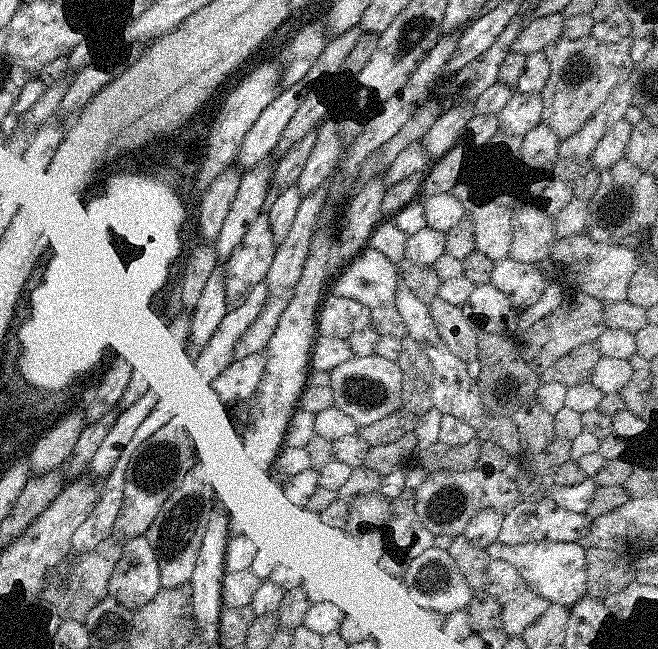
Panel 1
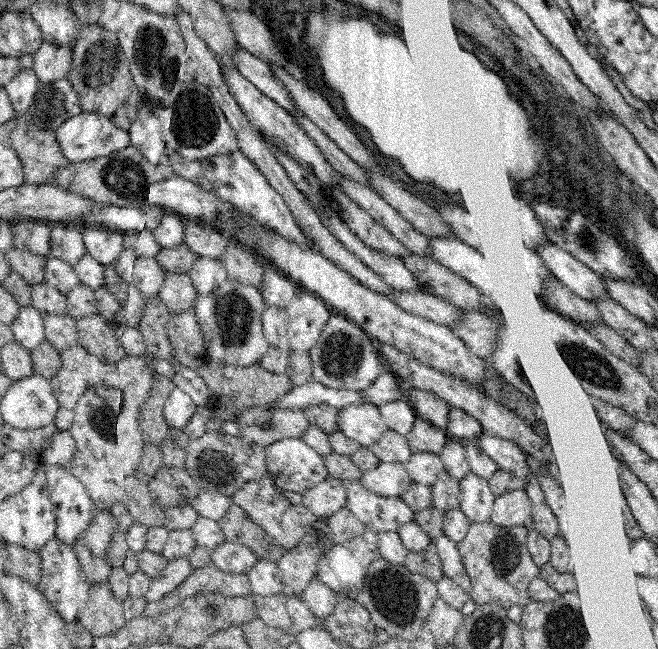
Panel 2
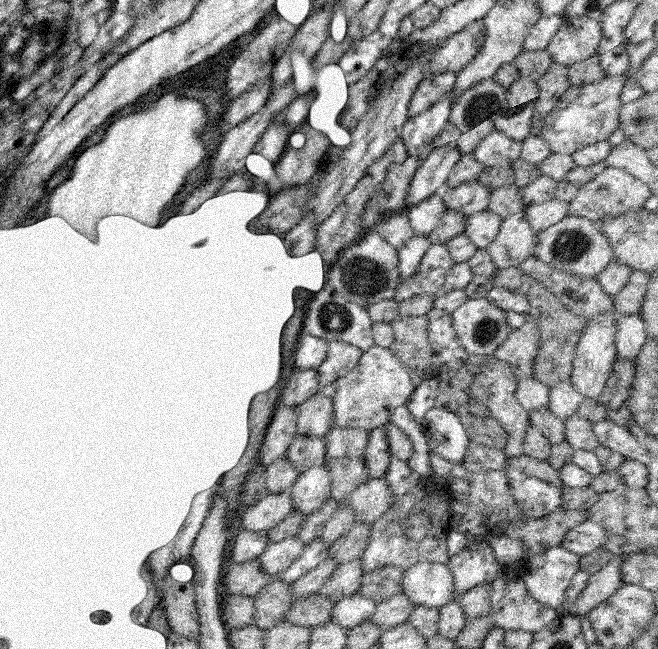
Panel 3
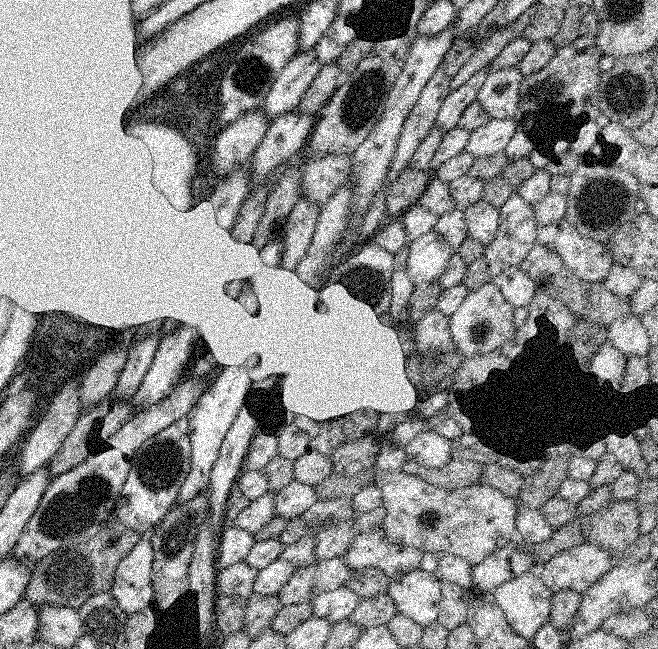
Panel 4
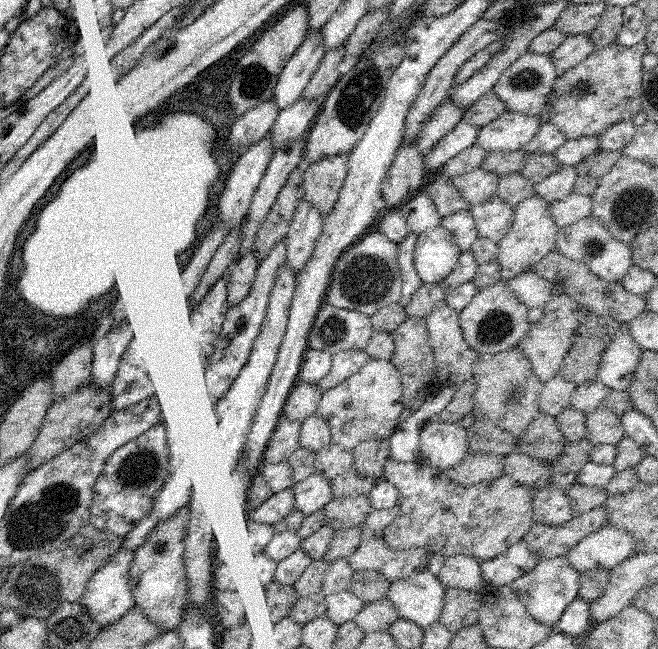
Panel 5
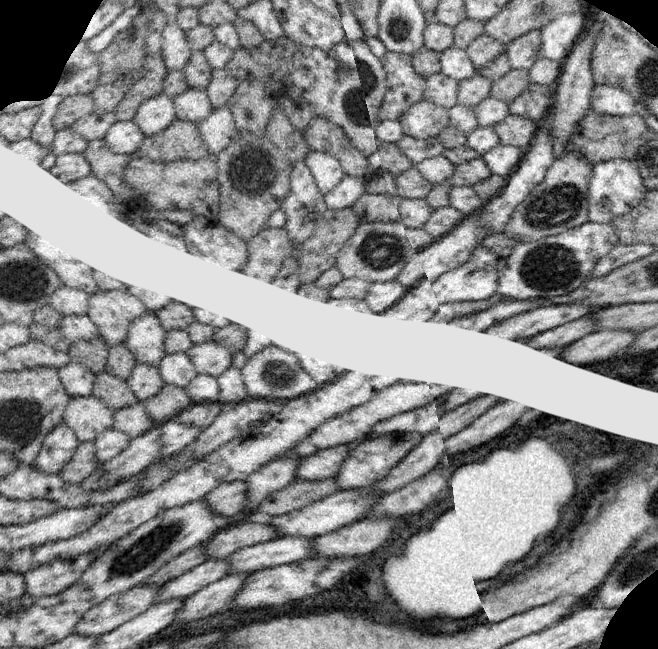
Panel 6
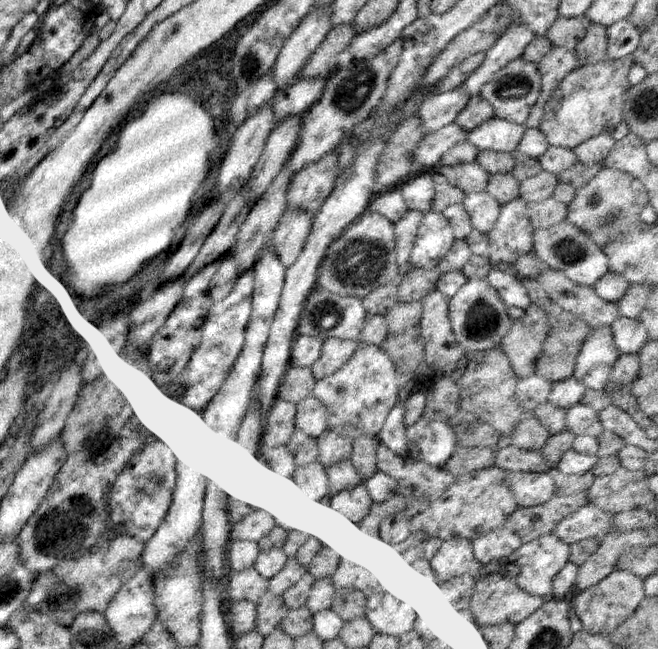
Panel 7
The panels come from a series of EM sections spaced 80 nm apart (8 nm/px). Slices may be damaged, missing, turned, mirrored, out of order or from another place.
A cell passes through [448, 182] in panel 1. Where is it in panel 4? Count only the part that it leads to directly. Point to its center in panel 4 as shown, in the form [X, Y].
[437, 198]

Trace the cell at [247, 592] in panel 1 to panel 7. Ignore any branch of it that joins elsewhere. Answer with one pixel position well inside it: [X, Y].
[250, 587]

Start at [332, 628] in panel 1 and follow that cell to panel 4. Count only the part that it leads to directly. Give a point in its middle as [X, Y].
[339, 604]

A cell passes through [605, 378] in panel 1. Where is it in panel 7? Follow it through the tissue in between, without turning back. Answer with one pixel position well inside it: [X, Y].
[598, 356]

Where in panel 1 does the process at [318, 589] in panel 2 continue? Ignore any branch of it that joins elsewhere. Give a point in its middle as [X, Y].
[644, 290]

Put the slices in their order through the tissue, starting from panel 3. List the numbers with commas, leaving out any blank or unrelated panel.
3, 7, 5, 4, 2, 6, 1

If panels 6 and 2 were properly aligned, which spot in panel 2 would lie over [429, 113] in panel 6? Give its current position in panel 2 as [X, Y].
[92, 340]

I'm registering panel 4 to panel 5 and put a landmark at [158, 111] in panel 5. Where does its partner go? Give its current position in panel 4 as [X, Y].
[143, 101]

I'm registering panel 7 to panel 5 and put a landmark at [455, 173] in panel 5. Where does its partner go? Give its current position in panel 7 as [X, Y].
[454, 165]

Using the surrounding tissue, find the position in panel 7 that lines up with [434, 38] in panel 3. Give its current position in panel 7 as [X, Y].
[455, 22]

